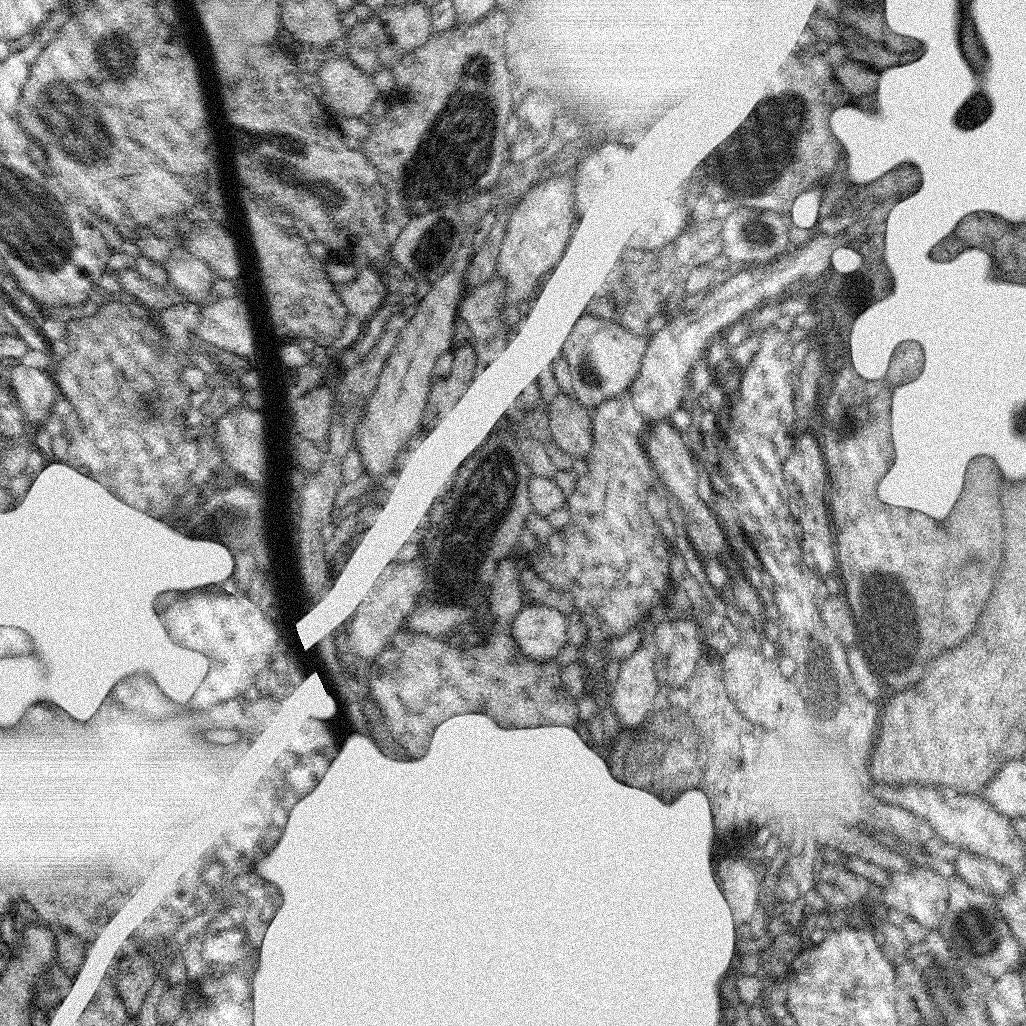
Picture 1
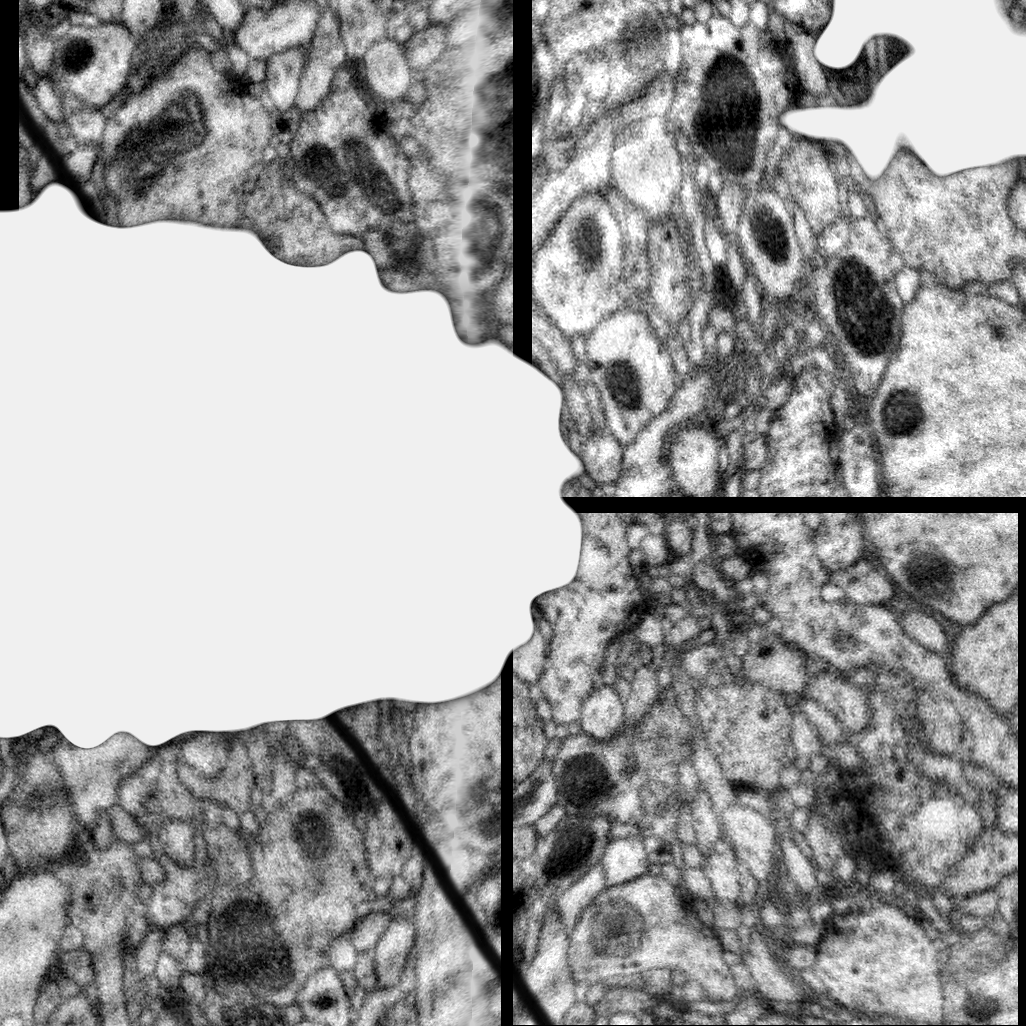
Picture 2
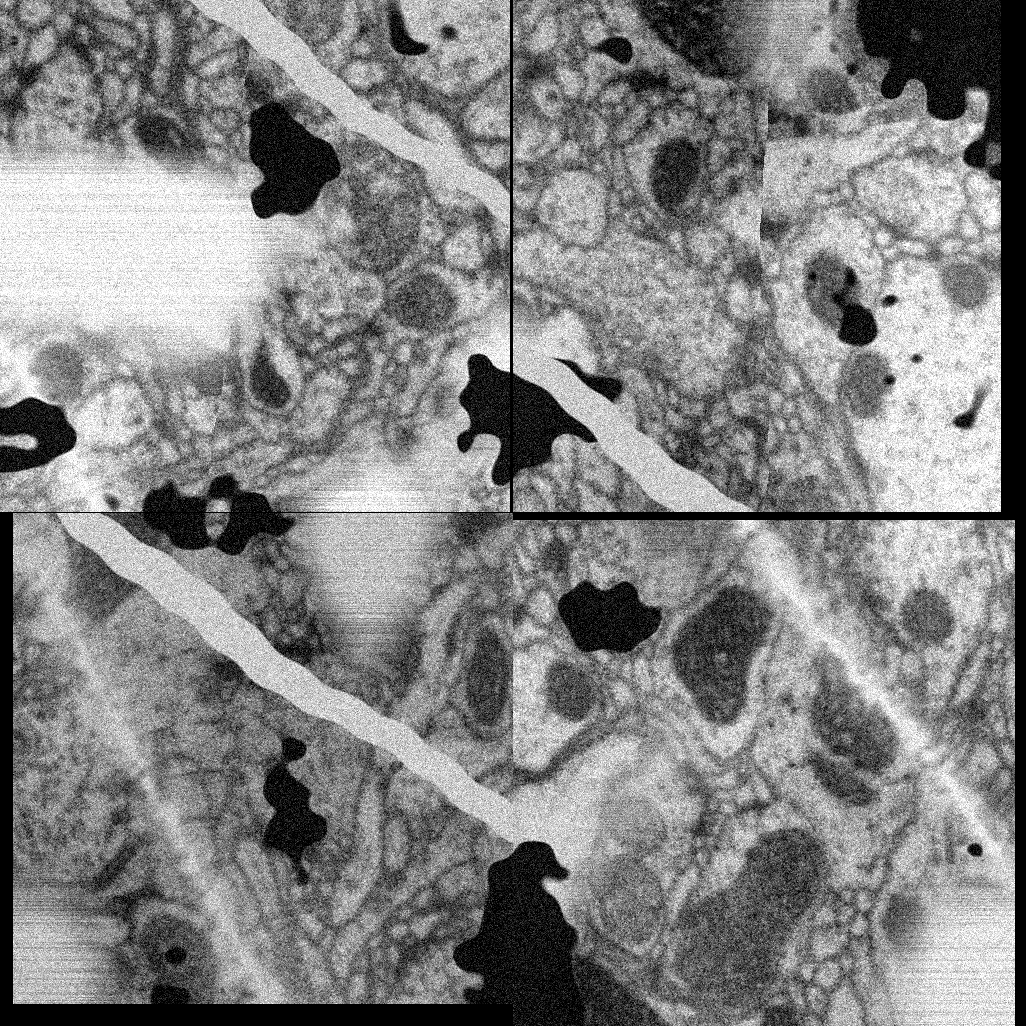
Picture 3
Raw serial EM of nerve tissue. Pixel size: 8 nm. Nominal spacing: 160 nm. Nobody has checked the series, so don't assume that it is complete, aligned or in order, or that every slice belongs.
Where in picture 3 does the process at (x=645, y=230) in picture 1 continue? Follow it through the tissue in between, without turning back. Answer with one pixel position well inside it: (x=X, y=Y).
(x=573, y=204)

